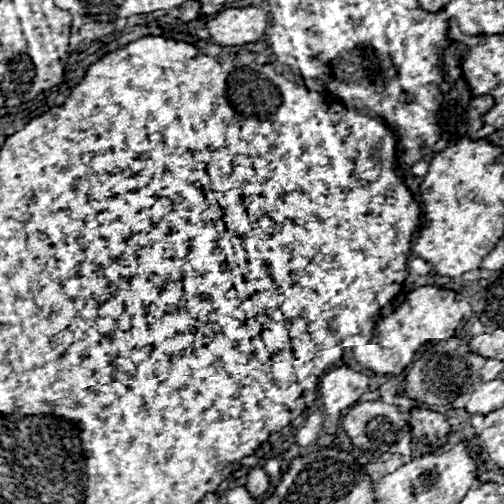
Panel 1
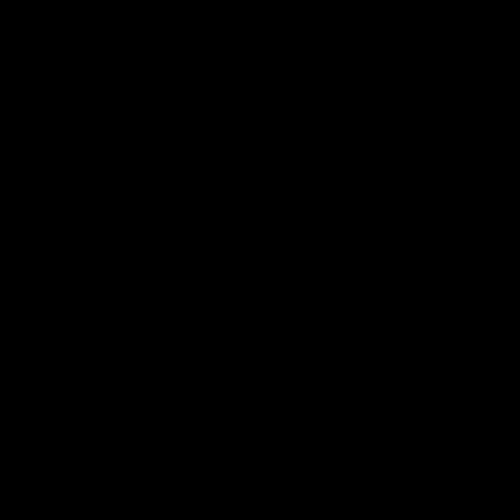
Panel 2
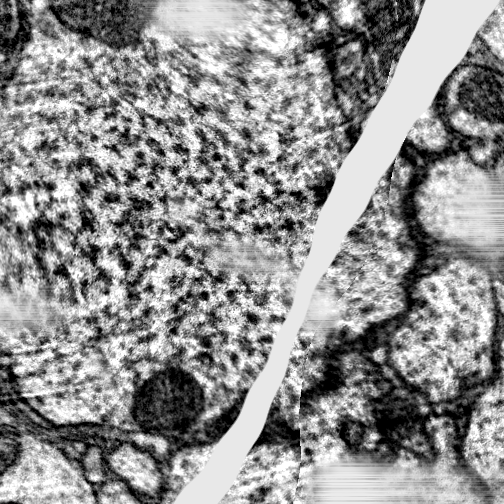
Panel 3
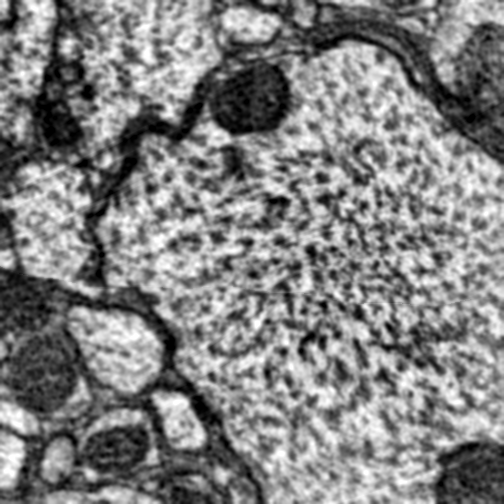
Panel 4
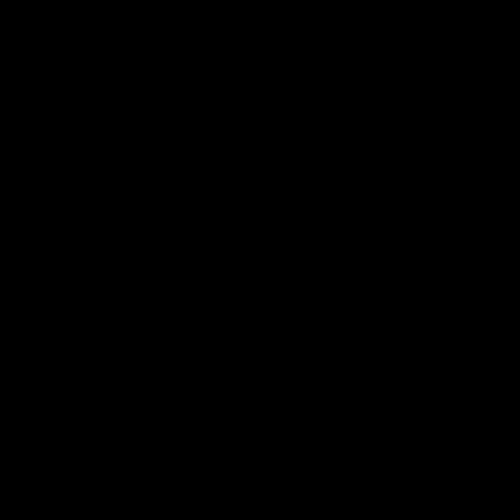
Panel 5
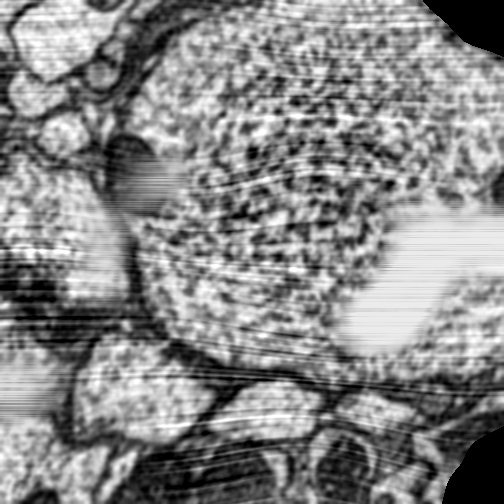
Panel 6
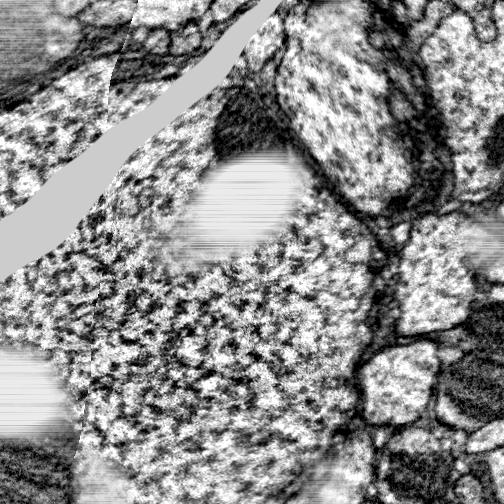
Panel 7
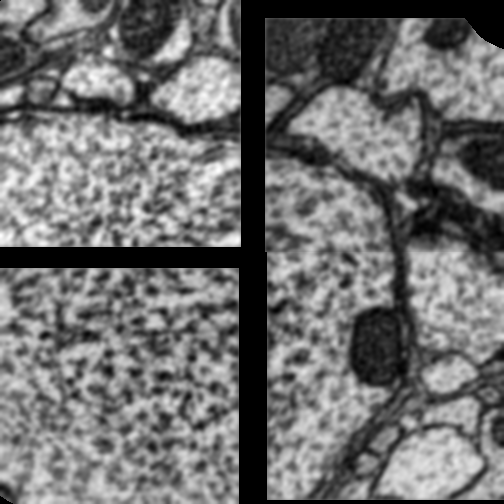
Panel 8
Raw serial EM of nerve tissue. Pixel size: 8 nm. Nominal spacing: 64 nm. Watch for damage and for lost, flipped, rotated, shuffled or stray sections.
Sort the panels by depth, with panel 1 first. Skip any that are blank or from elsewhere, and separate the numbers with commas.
1, 3, 4, 6, 7, 8

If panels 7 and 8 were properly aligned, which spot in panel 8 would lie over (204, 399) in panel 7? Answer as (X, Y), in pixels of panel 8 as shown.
(118, 226)

